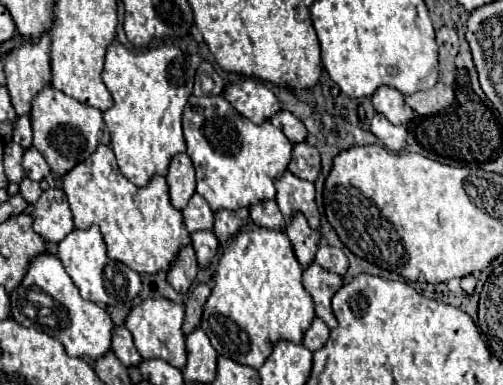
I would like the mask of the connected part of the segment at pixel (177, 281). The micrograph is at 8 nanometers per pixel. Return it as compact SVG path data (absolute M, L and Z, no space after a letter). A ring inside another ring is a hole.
M186 245L178 251L174 263L168 269L168 283L178 291L178 293L188 293L194 277L198 273L198 263L192 245Z

